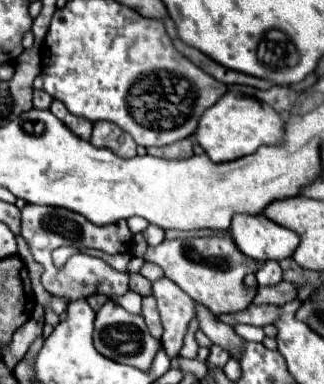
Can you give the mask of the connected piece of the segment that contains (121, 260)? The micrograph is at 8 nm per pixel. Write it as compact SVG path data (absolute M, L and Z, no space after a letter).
M95 251L95 253L91 253L91 255L101 257L103 261L107 261L111 267L115 267L115 269L119 269L119 271L127 271L127 265L129 265L129 261L131 261L131 255L127 255L127 253L107 255L107 253L103 253L103 251Z

